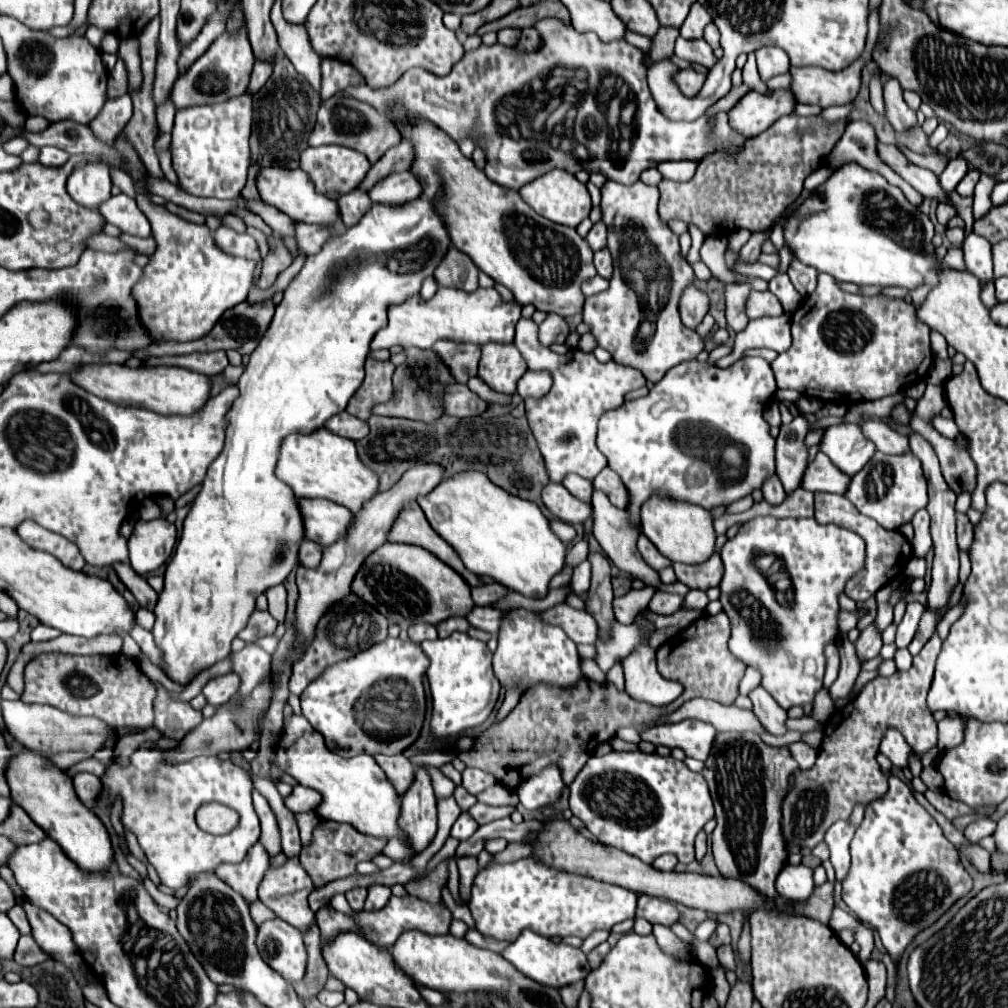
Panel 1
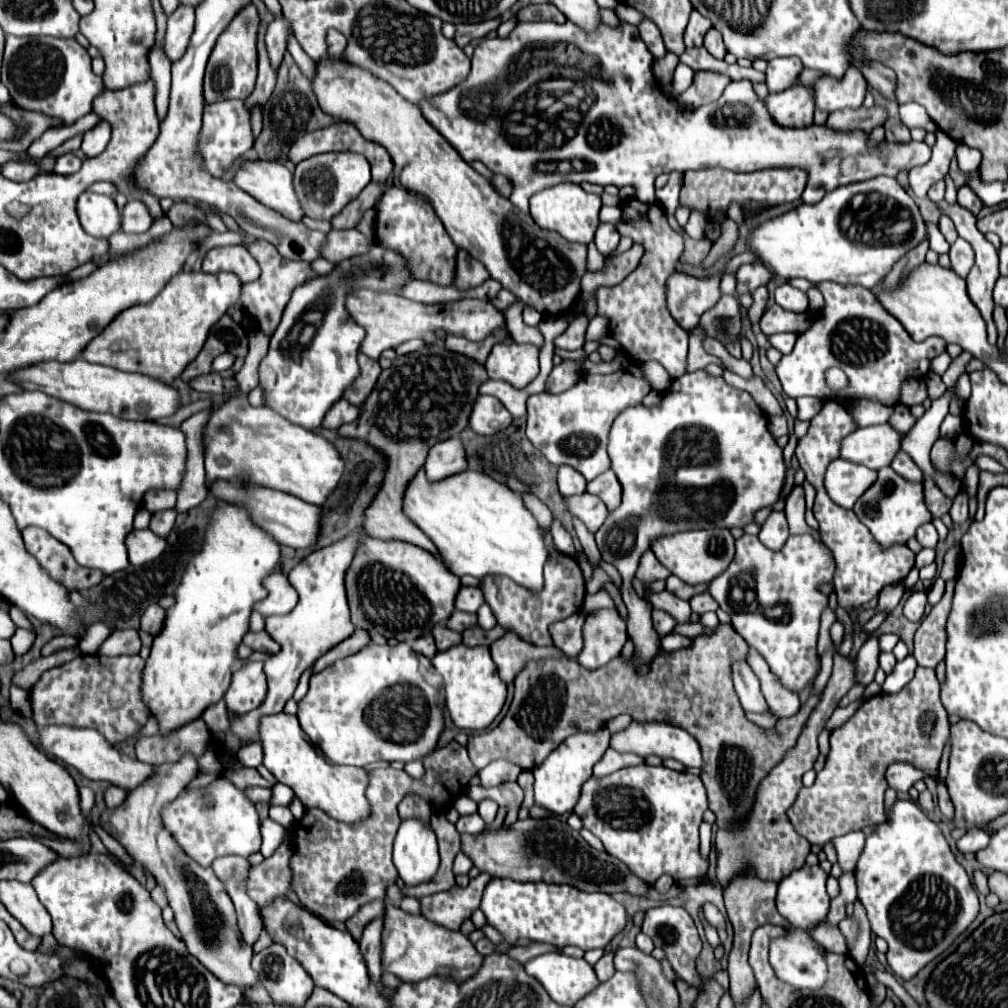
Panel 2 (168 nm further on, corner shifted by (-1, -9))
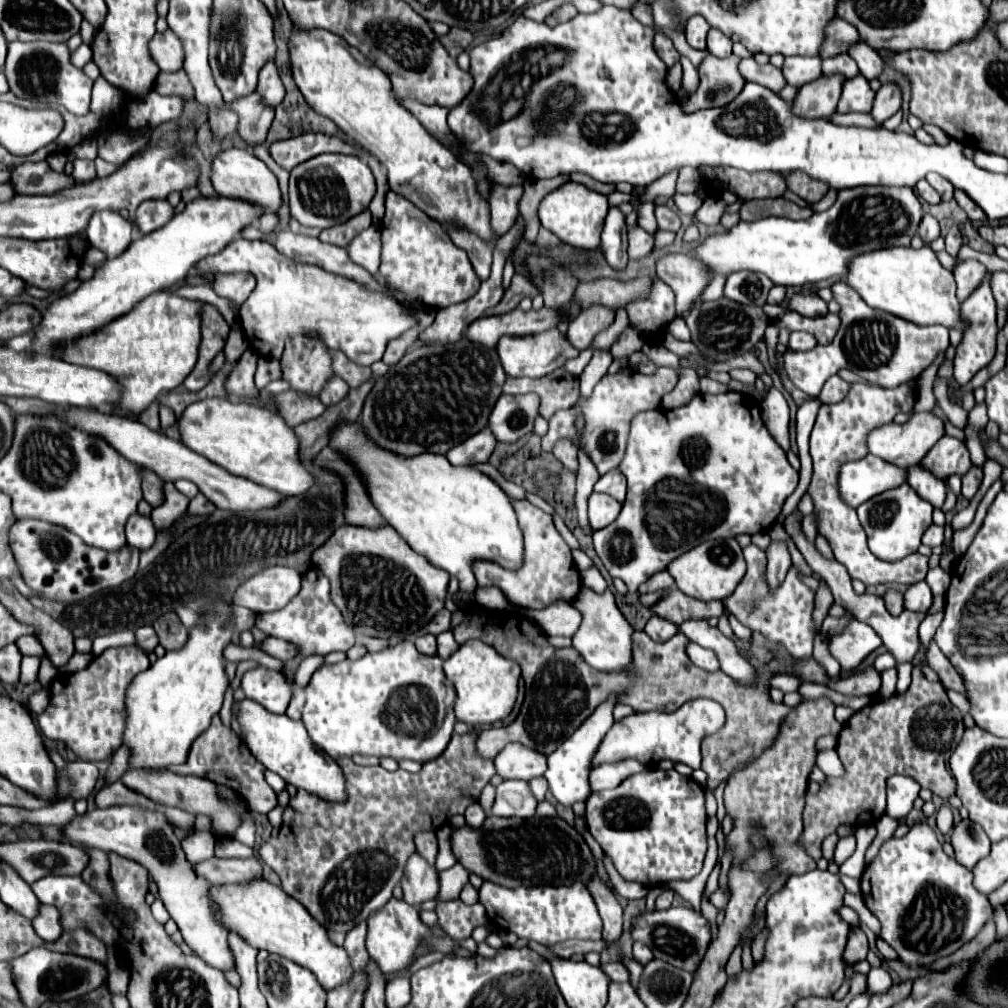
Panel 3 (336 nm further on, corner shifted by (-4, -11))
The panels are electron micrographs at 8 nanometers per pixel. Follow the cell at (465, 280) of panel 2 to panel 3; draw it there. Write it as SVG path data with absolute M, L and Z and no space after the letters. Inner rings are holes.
M450 230L448 232L452 242L458 248L464 248L468 252L470 264L474 268L474 272L478 274L480 280L486 280L490 276L490 264L492 264L492 244L486 244L482 240L478 240L476 234L470 234L466 230Z

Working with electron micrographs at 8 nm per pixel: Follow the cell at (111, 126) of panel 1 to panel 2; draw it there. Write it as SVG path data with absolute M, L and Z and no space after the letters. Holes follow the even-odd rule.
M99 122L93 130L89 130L83 138L83 144L81 144L81 150L93 158L97 154L101 154L109 142L109 136L111 136L111 126L107 122Z

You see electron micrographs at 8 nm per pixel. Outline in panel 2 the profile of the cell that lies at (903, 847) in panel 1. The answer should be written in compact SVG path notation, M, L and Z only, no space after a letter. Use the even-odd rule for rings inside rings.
M897 800L893 814L887 822L879 824L877 830L867 836L863 854L855 868L859 900L867 910L871 930L875 936L887 940L887 962L895 976L911 980L919 970L923 970L933 958L943 954L961 936L979 914L979 898L965 868L955 860L949 850L947 840L935 822L931 822L923 810L909 800Z

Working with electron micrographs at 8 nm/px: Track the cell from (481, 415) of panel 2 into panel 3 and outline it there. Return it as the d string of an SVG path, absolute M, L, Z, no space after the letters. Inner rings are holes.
M502 394L494 404L488 418L488 428L498 442L516 442L532 432L534 418L538 416L538 398L534 394L508 396Z

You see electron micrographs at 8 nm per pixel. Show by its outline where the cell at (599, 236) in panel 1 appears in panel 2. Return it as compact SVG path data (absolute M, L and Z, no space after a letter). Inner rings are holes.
M599 224L595 234L595 244L603 256L609 256L619 244L619 232L615 224Z

